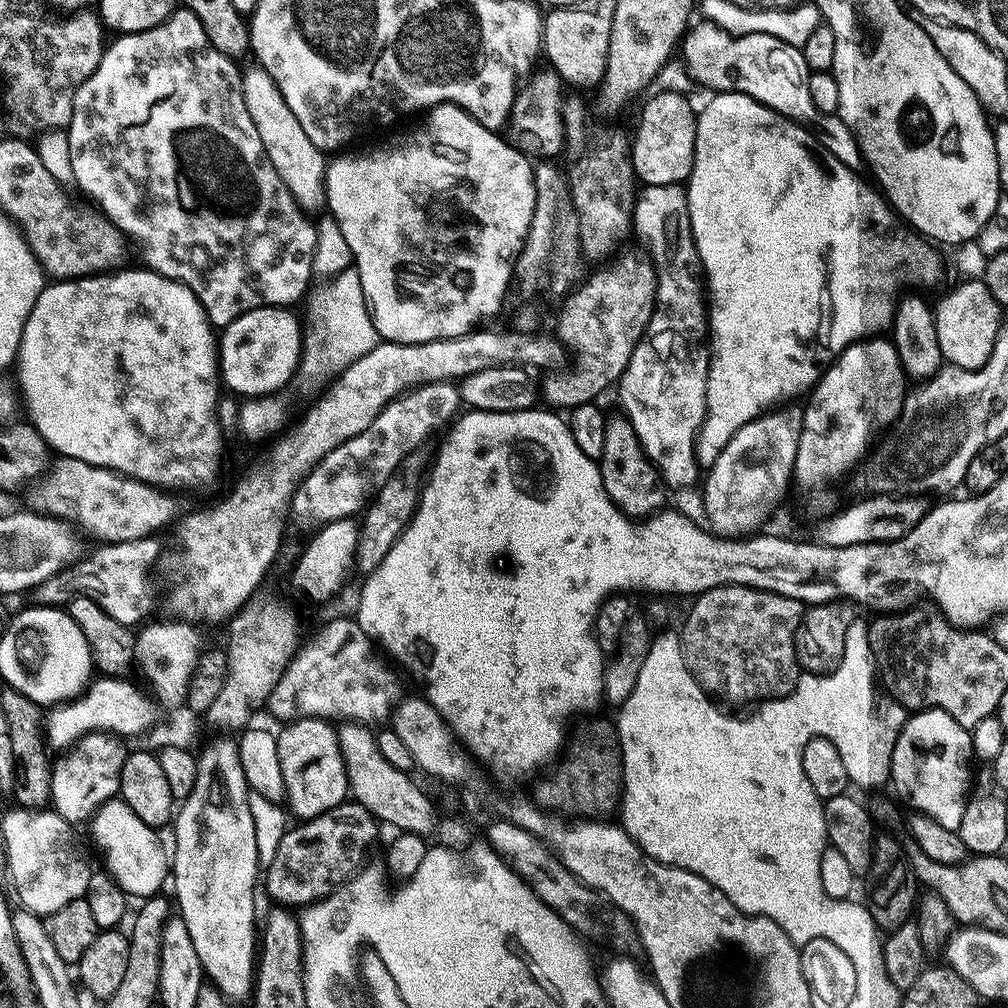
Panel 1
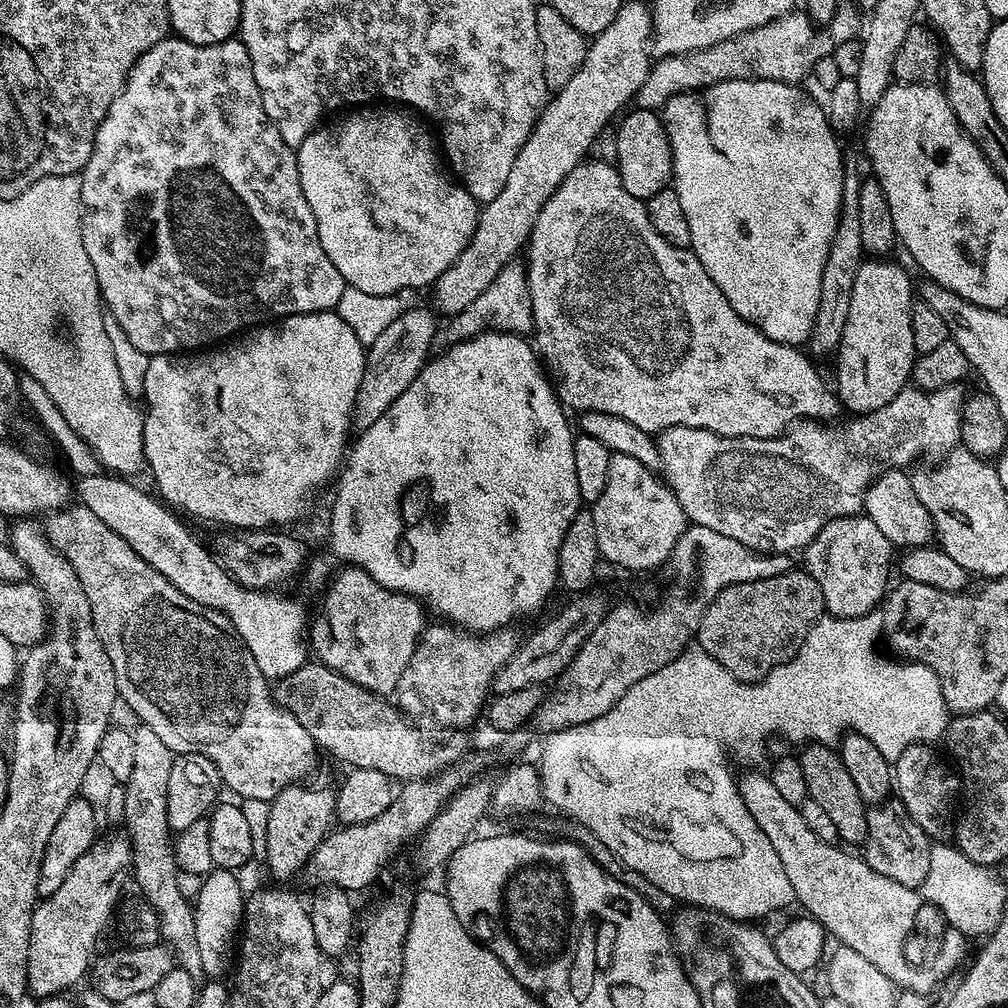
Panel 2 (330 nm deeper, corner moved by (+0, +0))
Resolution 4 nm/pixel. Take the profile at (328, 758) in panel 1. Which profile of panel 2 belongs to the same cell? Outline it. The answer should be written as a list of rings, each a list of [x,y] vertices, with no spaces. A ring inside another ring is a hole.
[[[344,566],[339,570],[341,572],[333,578],[332,585],[331,580],[327,585],[328,597],[321,602],[320,613],[310,620],[315,659],[377,696],[391,697],[398,686],[398,678],[402,678],[402,670],[406,670],[414,650],[420,645],[421,636],[424,635],[426,609],[416,597],[395,592],[374,582],[374,578],[370,578],[370,574],[366,574],[363,568]]]

